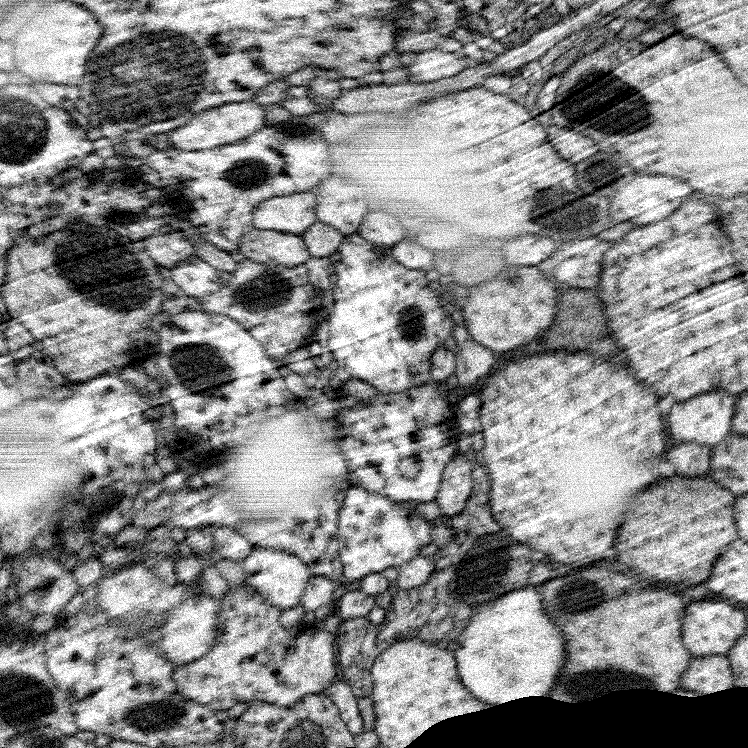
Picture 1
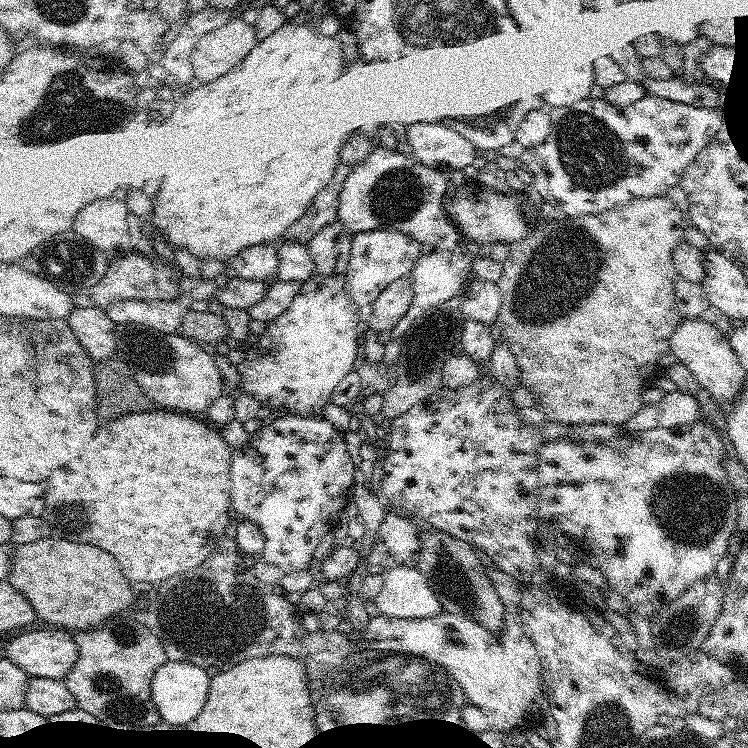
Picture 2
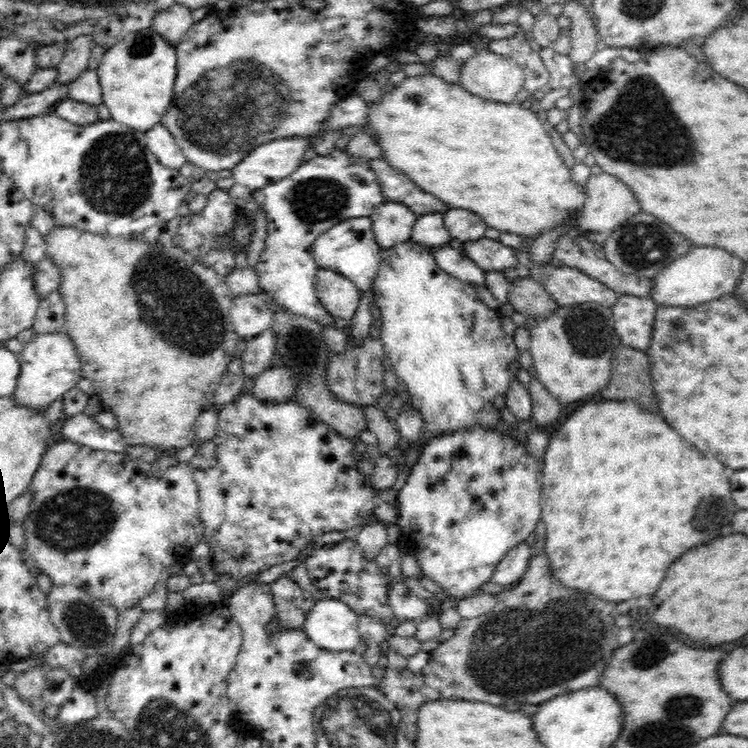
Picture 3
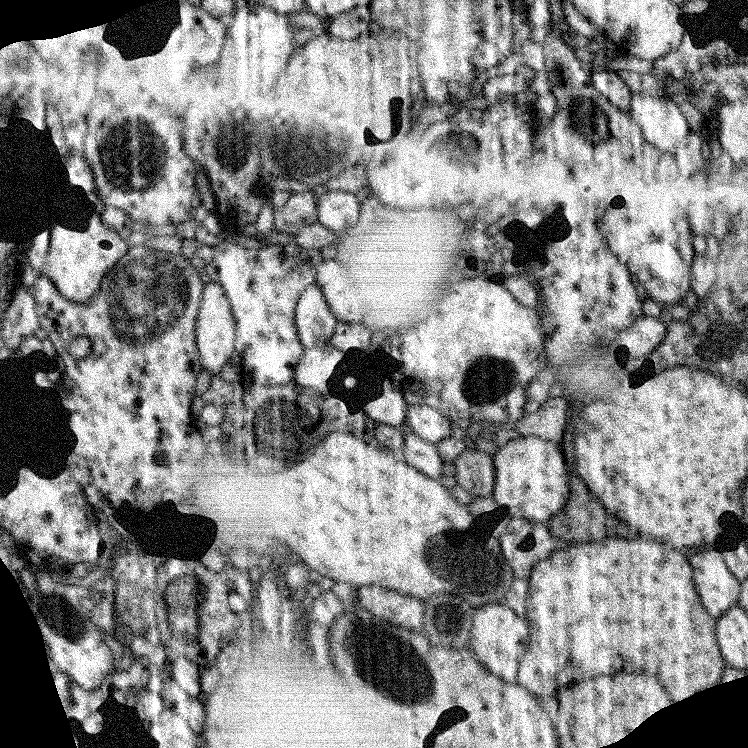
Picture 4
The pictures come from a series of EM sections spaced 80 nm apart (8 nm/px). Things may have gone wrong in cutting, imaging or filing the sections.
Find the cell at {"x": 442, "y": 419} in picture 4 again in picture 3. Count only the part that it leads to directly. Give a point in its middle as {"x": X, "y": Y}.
{"x": 452, "y": 261}

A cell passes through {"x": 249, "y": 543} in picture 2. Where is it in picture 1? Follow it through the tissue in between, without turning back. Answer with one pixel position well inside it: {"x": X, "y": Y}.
{"x": 456, "y": 485}

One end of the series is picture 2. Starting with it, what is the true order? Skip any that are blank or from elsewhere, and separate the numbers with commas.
2, 3, 1, 4

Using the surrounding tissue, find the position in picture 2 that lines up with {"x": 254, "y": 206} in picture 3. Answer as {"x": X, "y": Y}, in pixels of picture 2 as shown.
{"x": 458, "y": 187}

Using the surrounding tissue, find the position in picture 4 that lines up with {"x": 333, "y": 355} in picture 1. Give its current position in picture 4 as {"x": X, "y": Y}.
{"x": 476, "y": 277}

